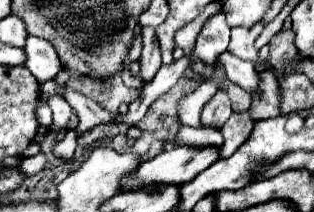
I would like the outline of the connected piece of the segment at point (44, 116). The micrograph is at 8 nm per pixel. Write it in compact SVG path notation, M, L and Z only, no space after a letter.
M40 99L40 101L38 101L36 117L38 117L40 125L44 125L44 127L48 127L48 125L52 123L52 111L50 111L50 107L48 107L48 103L46 103L44 99Z

